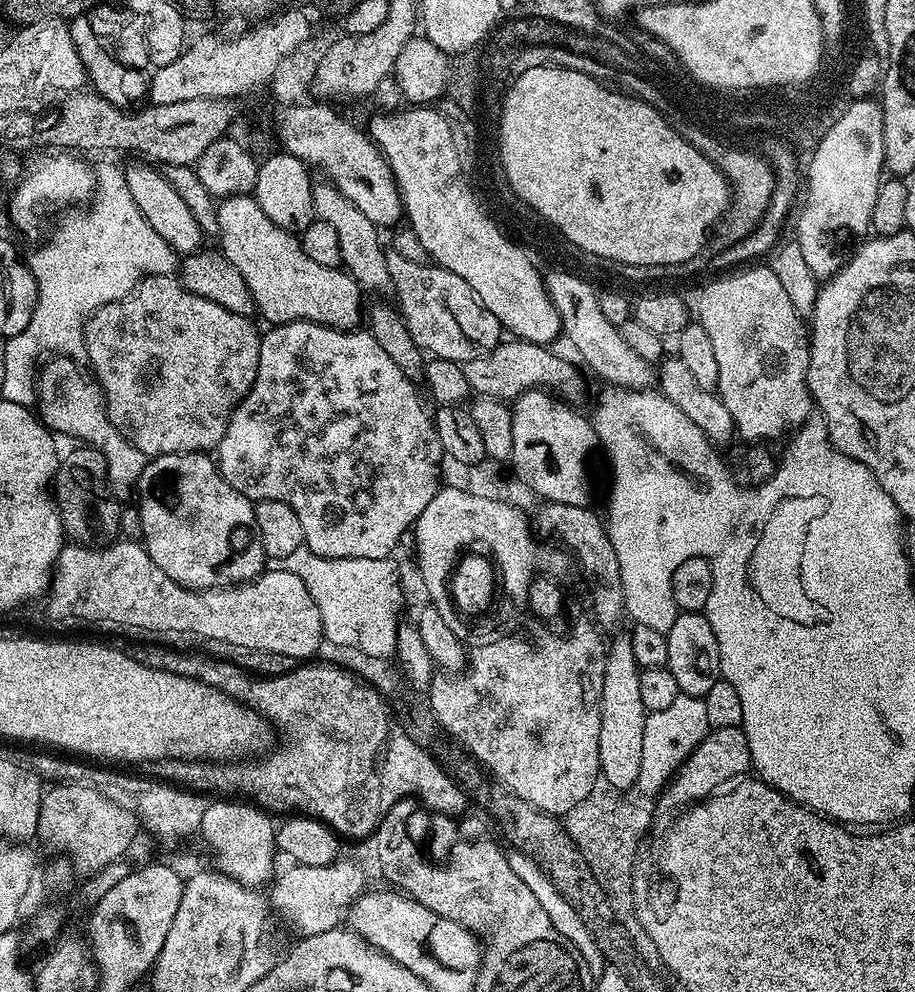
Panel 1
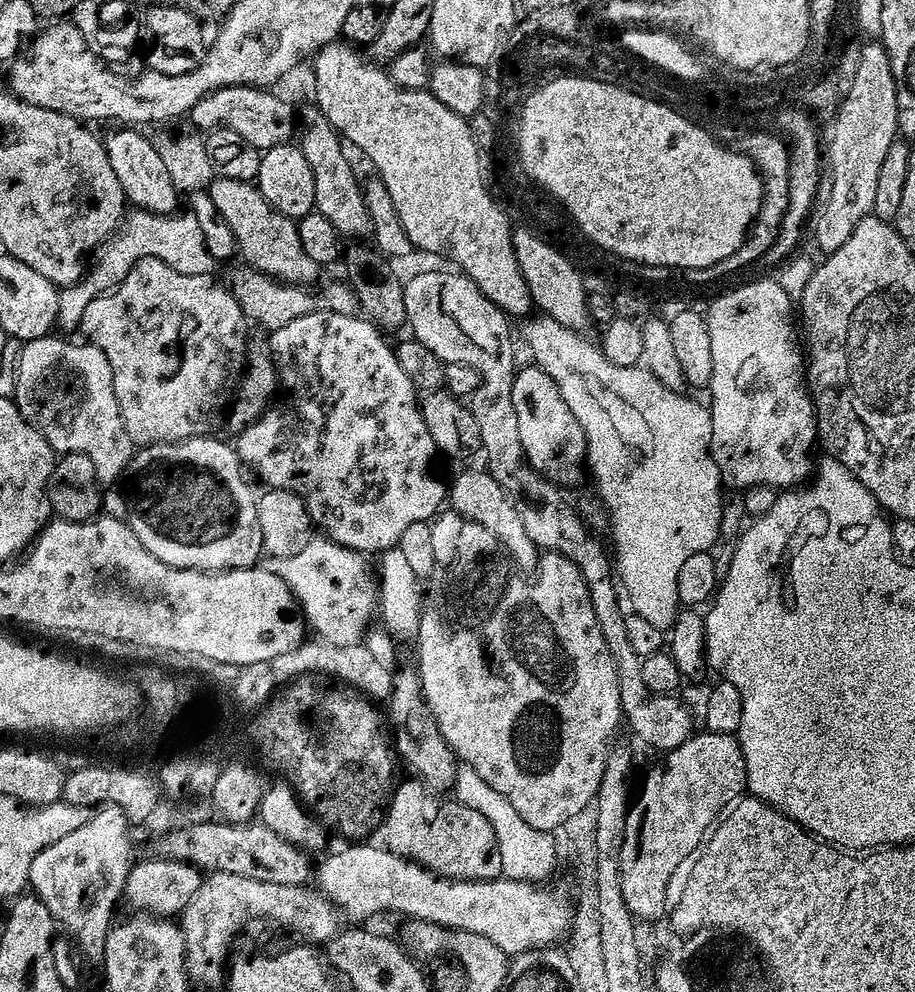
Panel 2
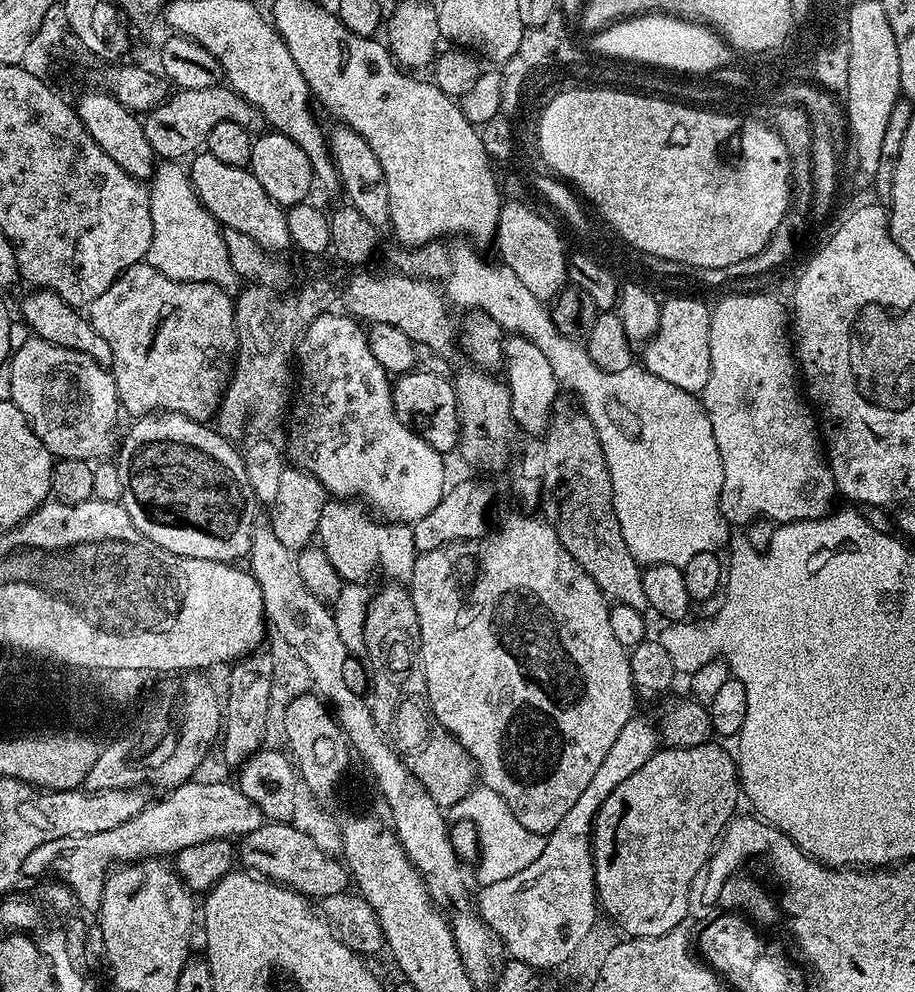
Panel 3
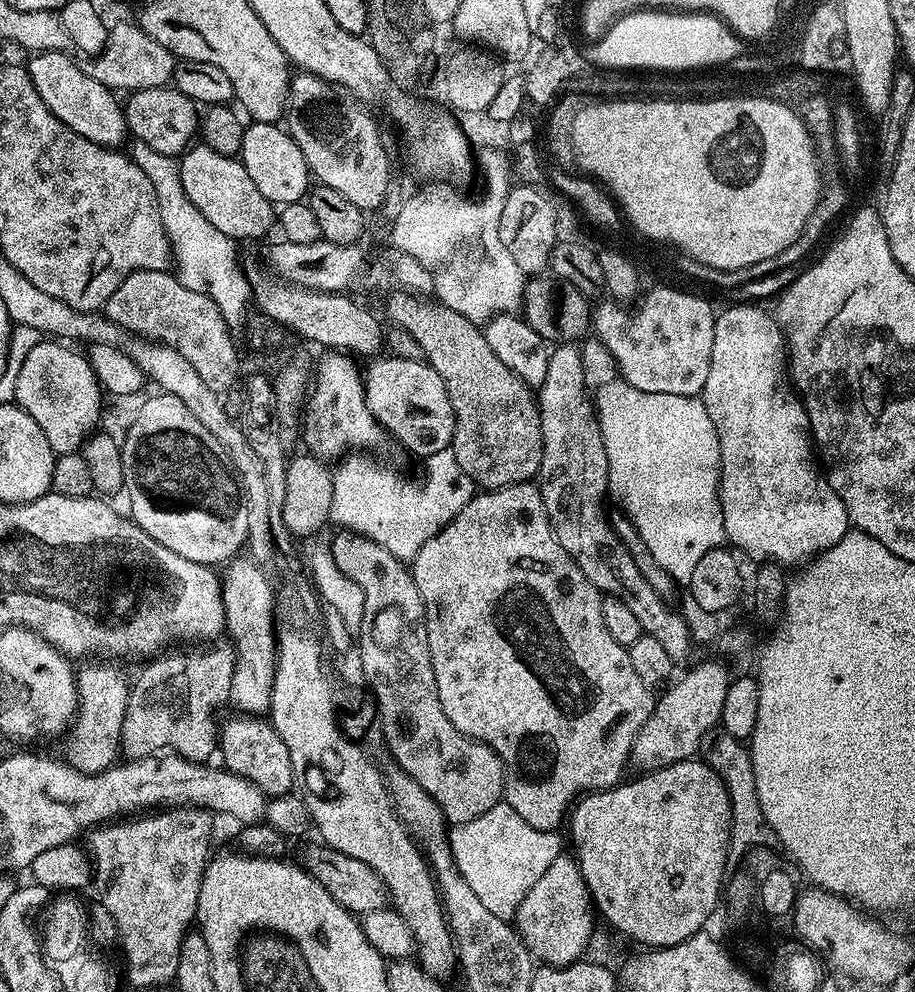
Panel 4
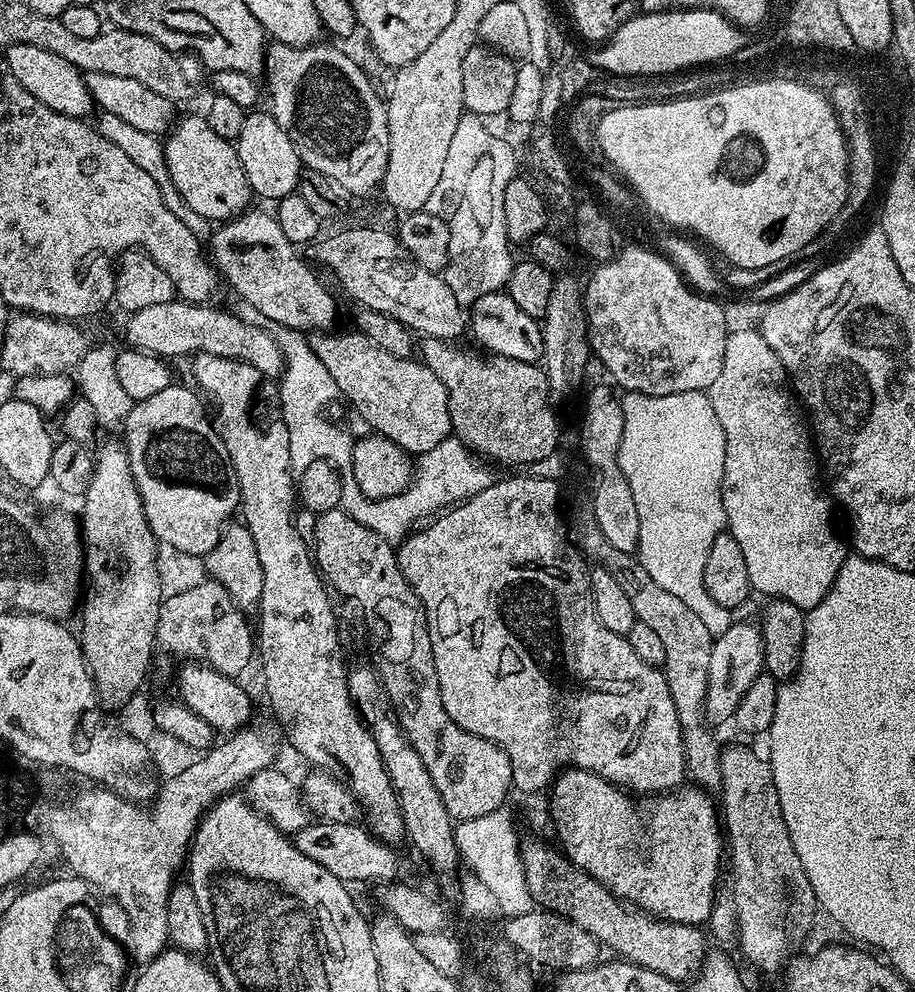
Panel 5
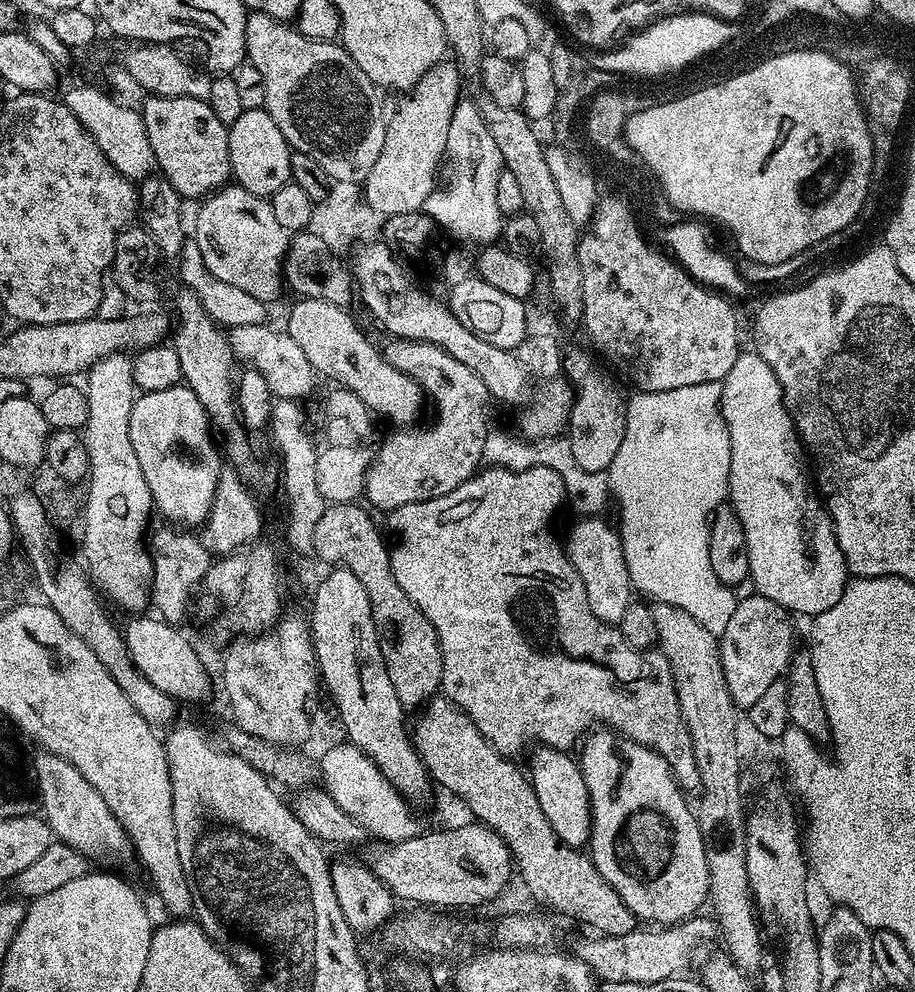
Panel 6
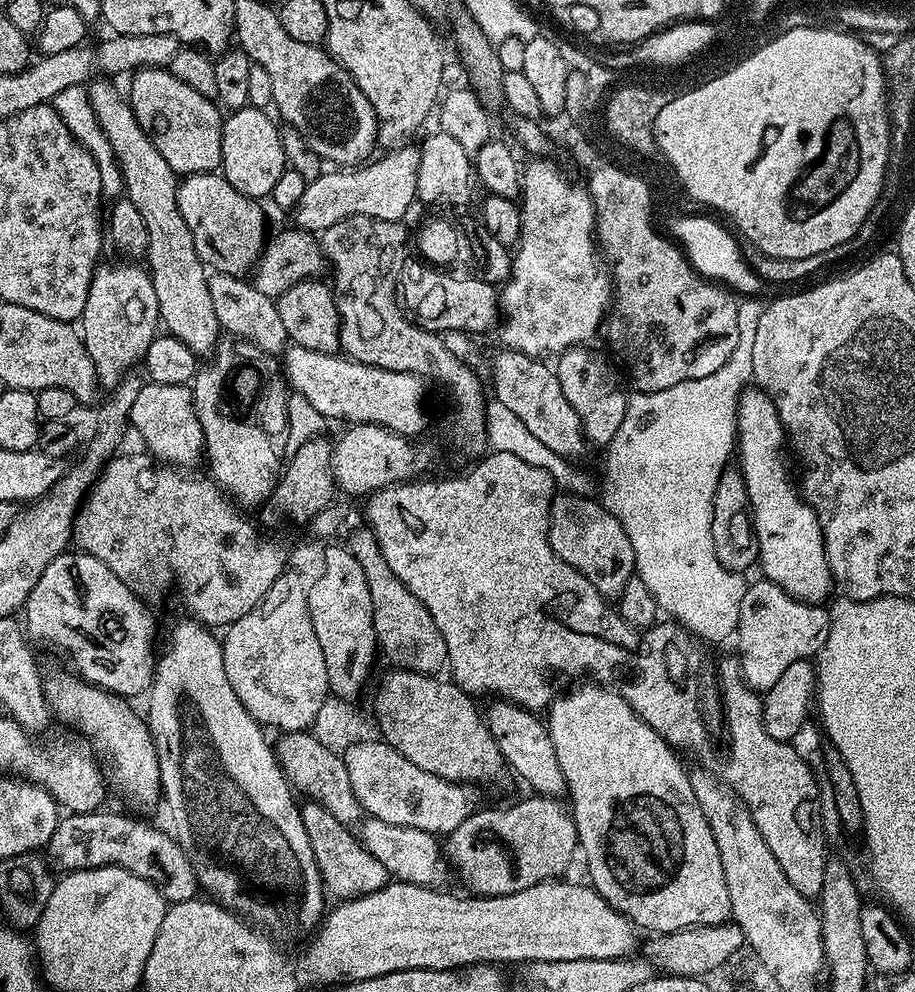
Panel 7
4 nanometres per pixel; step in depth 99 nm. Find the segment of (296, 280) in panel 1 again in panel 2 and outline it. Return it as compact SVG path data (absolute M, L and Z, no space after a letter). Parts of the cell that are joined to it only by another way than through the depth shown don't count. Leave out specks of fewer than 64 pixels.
M216 176L207 185L210 198L214 198L214 206L218 206L218 214L226 218L226 226L236 239L236 251L239 259L244 259L245 265L251 266L257 272L265 272L267 276L284 278L288 272L288 256L300 252L300 239L296 229L296 221L284 216L261 194L255 183L238 181L234 178Z

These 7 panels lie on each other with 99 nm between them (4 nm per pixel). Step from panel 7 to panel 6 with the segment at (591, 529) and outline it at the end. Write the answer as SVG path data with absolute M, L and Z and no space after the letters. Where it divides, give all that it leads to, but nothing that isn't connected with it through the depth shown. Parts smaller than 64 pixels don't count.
M580 518L566 536L566 551L574 570L586 586L586 602L594 610L594 618L607 624L618 626L626 614L626 606L634 599L634 589L630 570L626 570L626 554L622 554L619 531L612 528L603 518Z

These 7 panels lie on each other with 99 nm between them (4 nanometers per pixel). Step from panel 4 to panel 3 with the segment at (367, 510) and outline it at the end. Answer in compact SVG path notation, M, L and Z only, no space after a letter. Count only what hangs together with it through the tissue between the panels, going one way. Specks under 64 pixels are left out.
M328 502L322 510L318 544L338 576L348 582L364 582L377 568L382 575L392 579L389 581L411 581L418 555L411 527L407 524L385 522L383 519L373 518L367 511L364 513L359 510L364 511L348 502Z

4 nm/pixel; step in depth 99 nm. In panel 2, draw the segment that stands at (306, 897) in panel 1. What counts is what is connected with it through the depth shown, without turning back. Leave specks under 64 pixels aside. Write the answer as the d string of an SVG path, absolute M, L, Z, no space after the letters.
M352 842L343 848L341 852L331 851L328 857L318 863L314 868L314 884L319 891L323 892L333 904L336 905L337 909L342 910L345 917L348 916L349 921L352 922L364 922L367 916L376 916L379 912L405 912L405 917L413 918L416 920L426 920L428 922L434 922L438 926L443 928L457 928L458 930L466 930L467 932L473 932L474 934L482 934L486 938L490 938L490 942L494 942L494 946L498 946L504 952L509 954L519 954L521 952L529 952L531 948L547 948L555 945L556 940L560 940L569 935L570 929L573 925L573 911L574 904L564 892L559 892L556 888L543 888L546 887L543 883L532 883L526 880L510 880L505 878L497 878L494 880L450 880L447 876L438 876L435 872L429 872L428 869L422 867L422 865L415 862L409 862L405 857L397 856L395 852L388 851L387 847L379 846L375 848L372 842Z

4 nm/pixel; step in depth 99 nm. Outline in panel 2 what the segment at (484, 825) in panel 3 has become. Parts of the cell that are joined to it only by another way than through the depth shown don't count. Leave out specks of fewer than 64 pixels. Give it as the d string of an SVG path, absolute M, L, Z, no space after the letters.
M458 762L455 782L452 784L452 798L460 805L488 808L490 826L494 829L495 840L498 842L500 870L505 879L526 880L539 883L546 880L558 864L554 846L555 835L548 831L538 830L523 821L514 806L498 790L494 790L478 777L477 771L468 763Z

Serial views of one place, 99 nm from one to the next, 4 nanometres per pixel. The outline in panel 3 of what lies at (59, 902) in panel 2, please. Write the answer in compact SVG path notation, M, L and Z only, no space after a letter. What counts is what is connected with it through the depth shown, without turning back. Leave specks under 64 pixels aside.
M193 778L186 784L180 784L167 794L161 795L157 804L149 803L143 812L140 812L130 822L122 822L122 826L114 826L112 830L98 834L82 834L70 838L54 838L50 842L42 842L24 863L23 875L40 876L36 878L51 878L61 884L67 884L74 894L77 905L81 909L99 909L102 902L102 890L113 866L121 862L135 862L149 858L164 858L169 854L181 852L186 846L201 844L207 840L223 840L225 838L243 838L249 832L255 831L266 823L262 810L246 794L242 794L235 783L232 784L203 784L200 778Z

